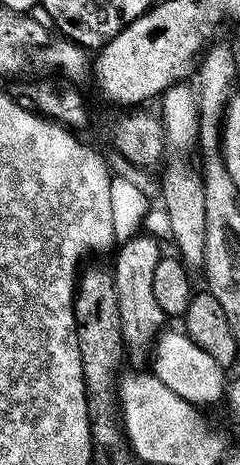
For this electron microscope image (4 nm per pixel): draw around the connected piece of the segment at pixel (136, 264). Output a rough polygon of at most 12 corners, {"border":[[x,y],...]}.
{"border":[[160,241],[120,243],[113,271],[128,349],[164,327],[153,295]]}

